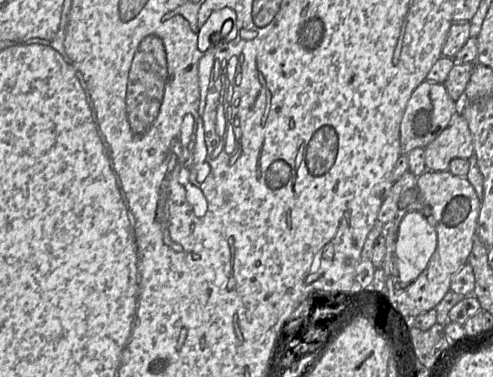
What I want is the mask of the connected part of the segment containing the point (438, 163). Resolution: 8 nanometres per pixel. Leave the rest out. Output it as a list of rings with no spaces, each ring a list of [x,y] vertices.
[[[456,113],[441,134],[424,148],[427,171],[448,171],[452,159],[468,160],[474,155],[472,135],[464,116]]]

